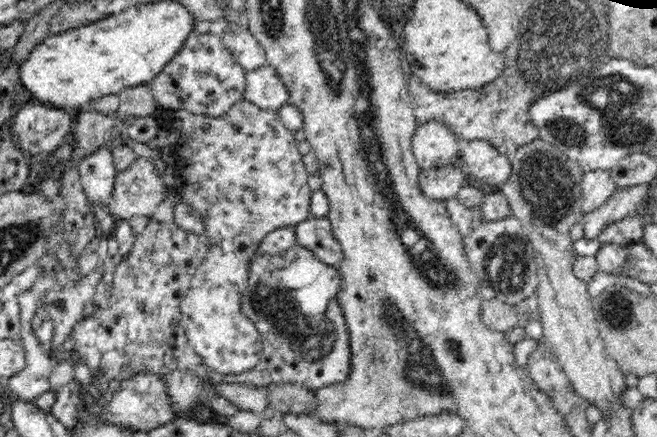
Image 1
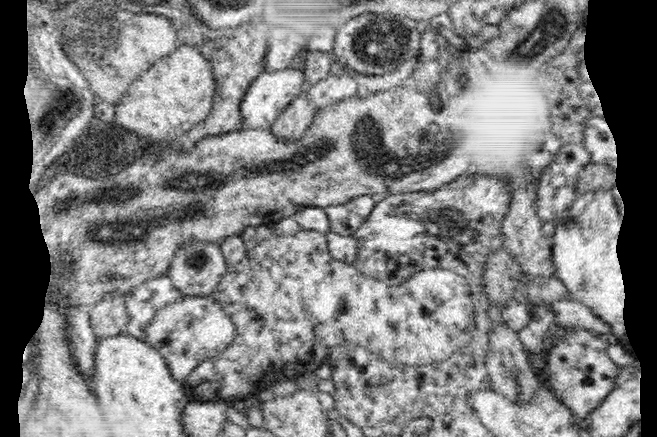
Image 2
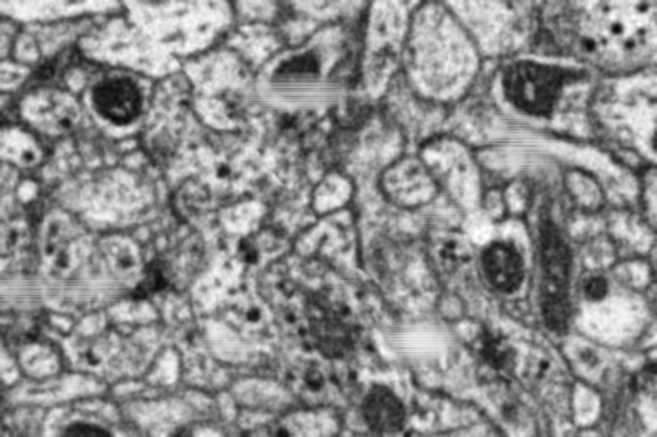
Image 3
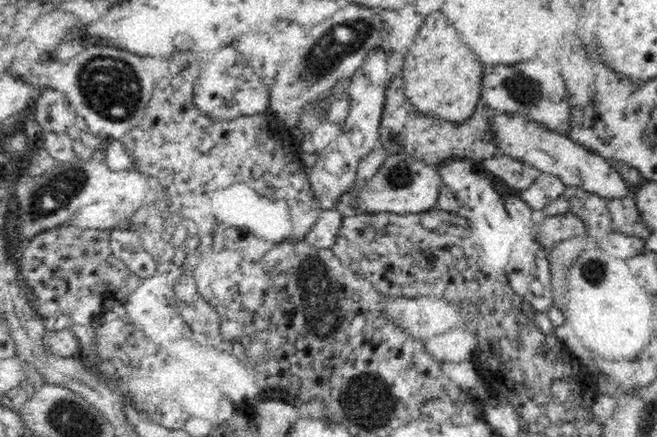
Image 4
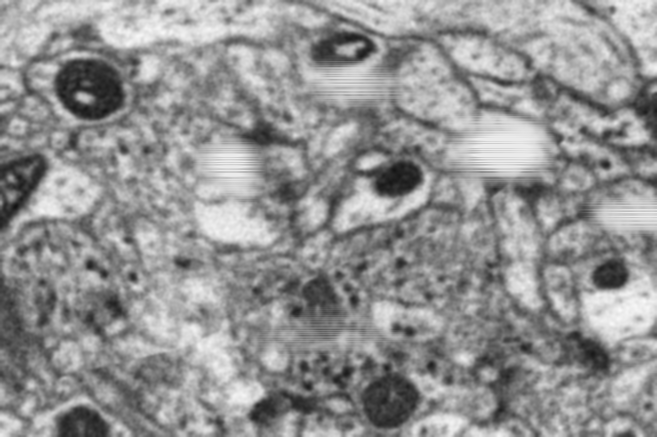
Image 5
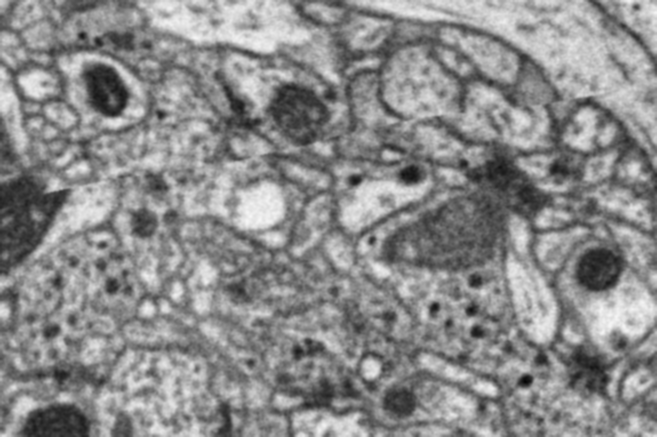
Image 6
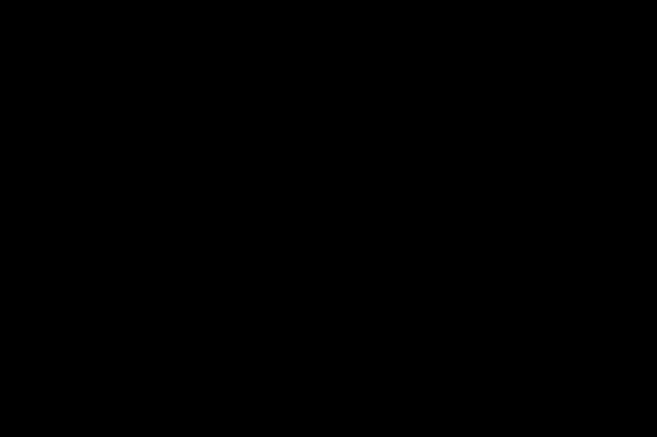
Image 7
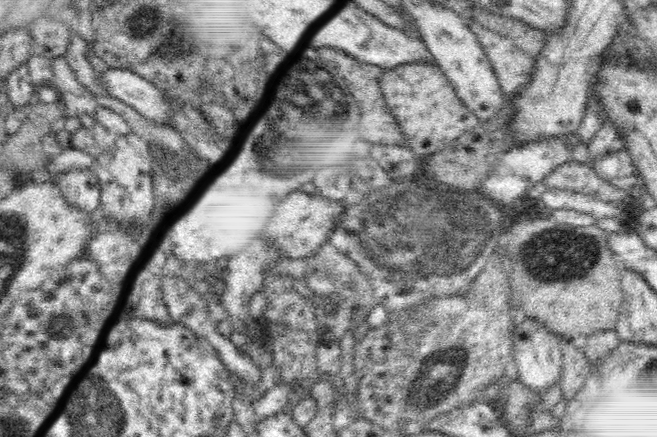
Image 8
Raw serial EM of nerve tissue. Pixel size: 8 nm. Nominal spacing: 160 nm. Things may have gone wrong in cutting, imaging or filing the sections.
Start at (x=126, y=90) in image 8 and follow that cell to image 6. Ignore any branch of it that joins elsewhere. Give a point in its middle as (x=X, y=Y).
(x=39, y=84)

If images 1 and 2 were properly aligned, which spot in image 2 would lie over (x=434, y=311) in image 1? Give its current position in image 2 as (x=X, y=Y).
(x=425, y=124)

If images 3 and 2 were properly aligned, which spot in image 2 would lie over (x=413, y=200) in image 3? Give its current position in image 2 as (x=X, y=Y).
(x=311, y=130)

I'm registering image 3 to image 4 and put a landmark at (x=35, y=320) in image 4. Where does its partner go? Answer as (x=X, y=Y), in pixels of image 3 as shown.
(x=34, y=335)

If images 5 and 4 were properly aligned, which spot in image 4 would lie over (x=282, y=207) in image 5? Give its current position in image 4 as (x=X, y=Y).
(x=294, y=189)

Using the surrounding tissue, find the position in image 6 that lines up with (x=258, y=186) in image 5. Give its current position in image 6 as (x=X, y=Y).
(x=283, y=169)

